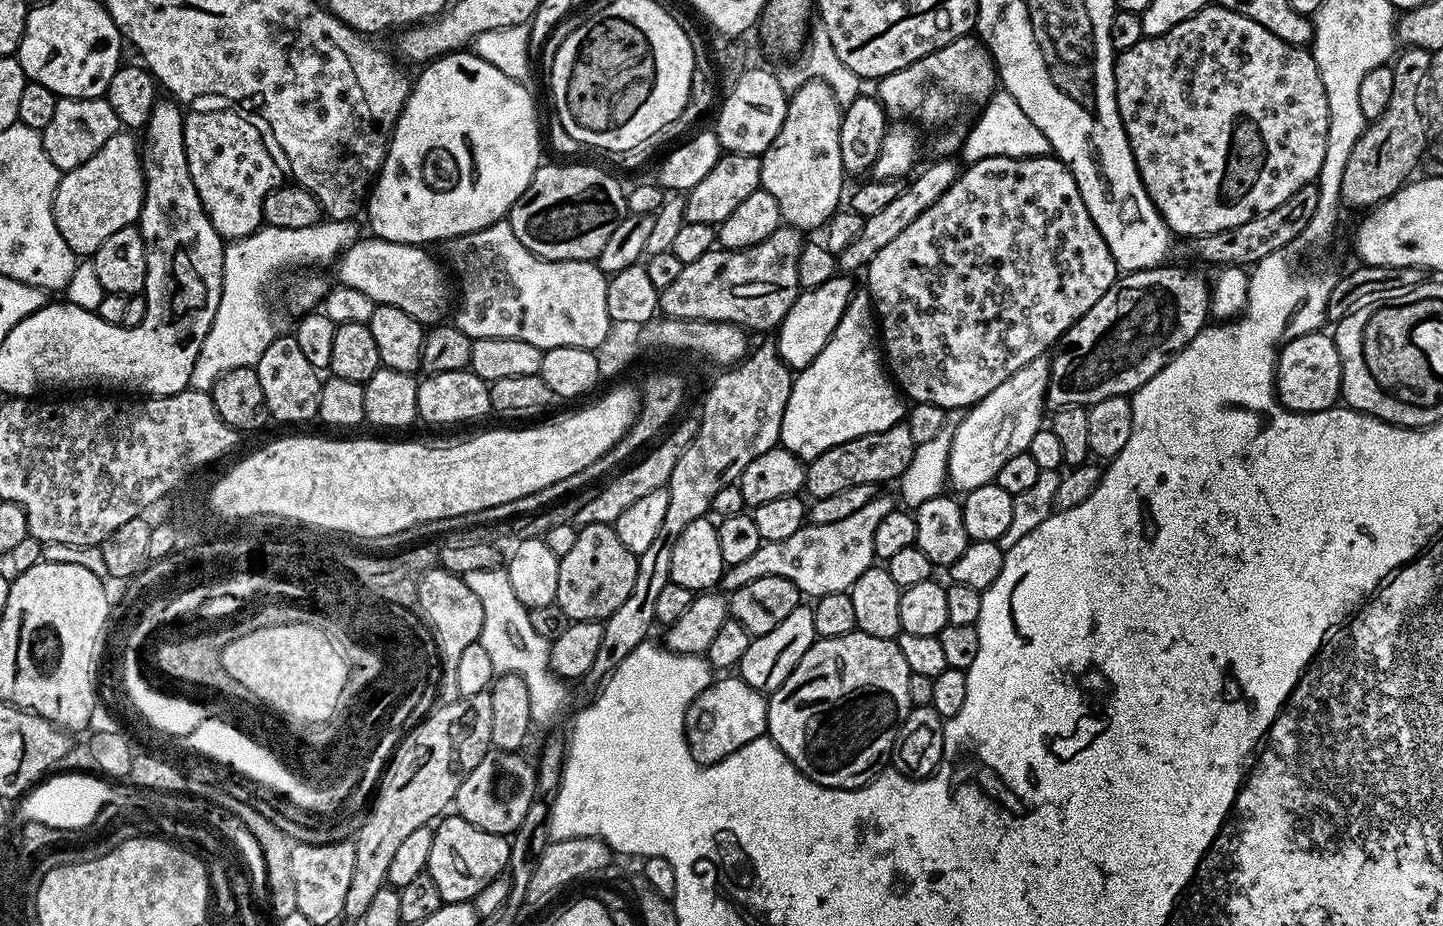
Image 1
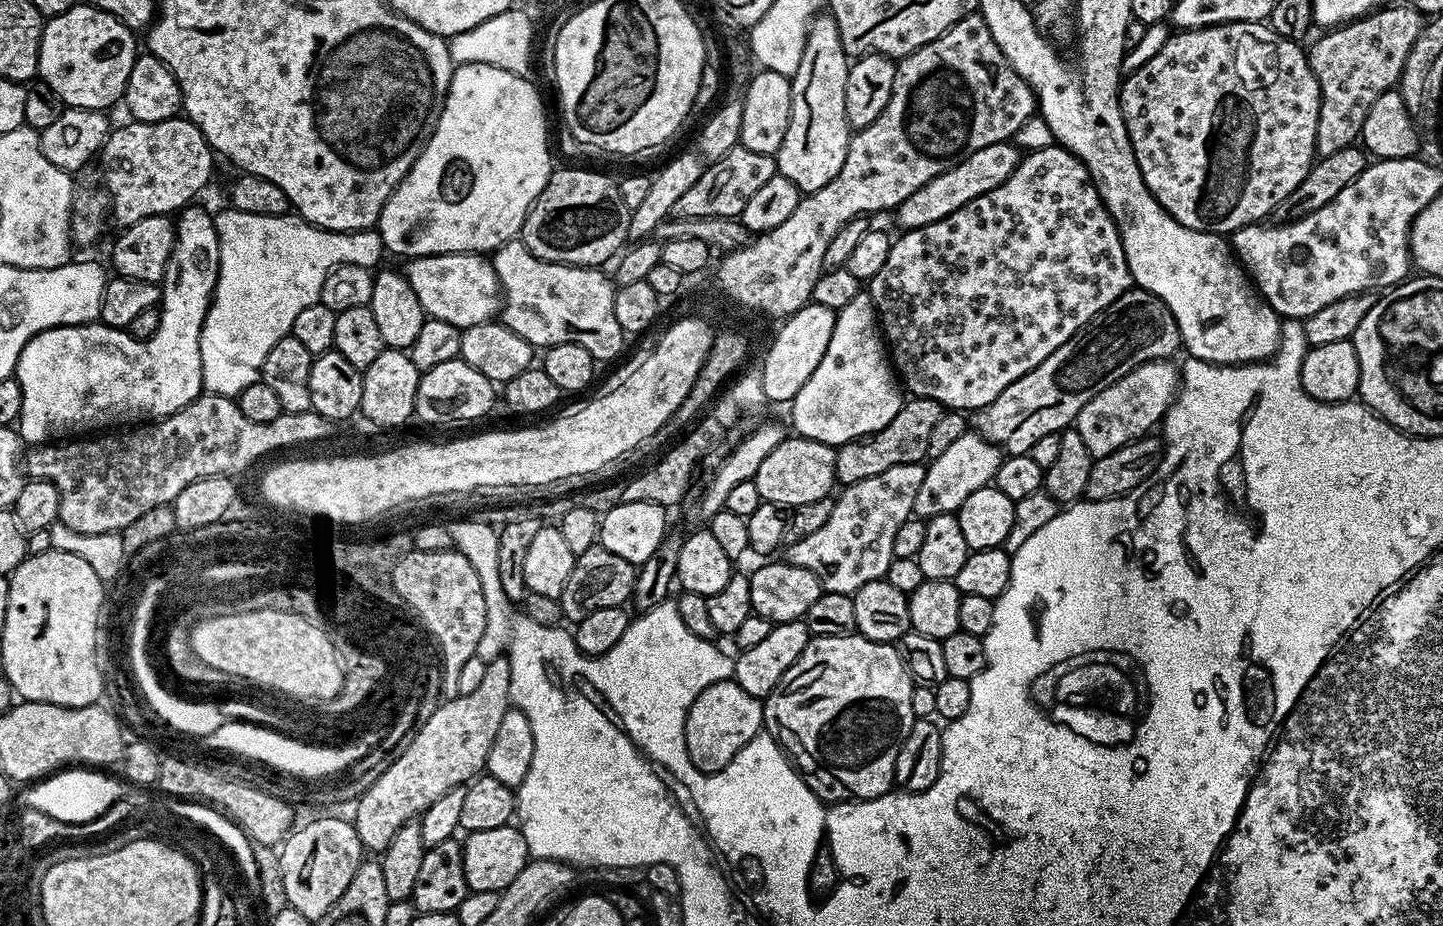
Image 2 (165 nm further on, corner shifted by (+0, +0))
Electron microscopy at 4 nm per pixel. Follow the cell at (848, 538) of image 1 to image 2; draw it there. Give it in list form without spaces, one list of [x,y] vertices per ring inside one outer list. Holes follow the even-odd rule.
[[[923,463],[906,466],[890,466],[890,470],[882,470],[882,474],[874,474],[874,478],[862,478],[862,482],[854,482],[843,489],[841,496],[835,497],[836,505],[830,510],[830,522],[819,530],[802,538],[802,542],[787,545],[787,563],[802,566],[802,570],[810,570],[820,580],[820,586],[826,592],[847,592],[854,594],[866,582],[887,577],[888,567],[893,560],[894,534],[898,534],[898,526],[906,522],[912,515],[914,498],[918,495],[918,486],[922,486],[925,465]]]

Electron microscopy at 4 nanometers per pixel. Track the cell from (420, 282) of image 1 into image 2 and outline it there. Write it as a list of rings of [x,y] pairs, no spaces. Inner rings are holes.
[[[447,252],[437,256],[413,256],[405,264],[408,265],[403,265],[404,277],[408,279],[414,294],[418,296],[418,302],[422,306],[422,310],[431,319],[450,322],[463,330],[475,324],[492,320],[495,317],[495,312],[497,315],[502,304],[502,297],[500,283],[492,269],[491,259],[475,252]]]

